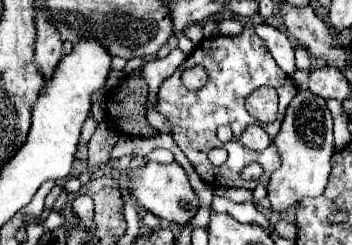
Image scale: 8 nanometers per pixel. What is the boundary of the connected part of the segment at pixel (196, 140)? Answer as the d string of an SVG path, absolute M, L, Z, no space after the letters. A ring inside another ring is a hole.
M247 22L245 24L245 30L243 34L239 36L215 36L215 38L205 38L189 56L187 60L181 64L181 68L191 68L191 66L203 66L207 70L207 76L209 76L209 82L199 88L199 90L187 90L183 84L179 84L179 70L173 72L173 76L169 76L167 80L163 80L159 92L157 92L157 106L155 110L159 114L163 114L169 124L171 124L171 136L175 140L175 144L183 150L183 154L189 158L189 162L193 164L193 168L197 170L197 174L201 176L203 182L211 184L211 186L231 186L231 188L237 188L237 186L243 186L243 188L255 188L259 184L267 186L269 182L269 176L273 170L279 168L281 164L281 156L277 152L277 148L271 144L269 148L261 150L261 152L255 152L255 150L249 150L245 148L241 142L239 142L239 136L241 132L255 124L253 118L247 114L243 102L245 98L259 86L271 86L277 90L279 94L279 116L275 120L275 124L267 124L263 126L265 132L271 136L271 140L277 136L279 132L279 124L285 116L285 108L289 106L289 102L293 100L293 96L297 94L297 88L293 84L293 80L275 64L273 56L269 54L265 42L255 34L253 30L253 24ZM219 126L231 126L233 130L233 140L223 144L219 142L215 130ZM211 148L225 148L229 152L229 158L223 166L213 166L209 160L207 160L207 152ZM247 164L261 164L263 166L263 174L259 176L259 180L245 180L241 176L243 168Z

